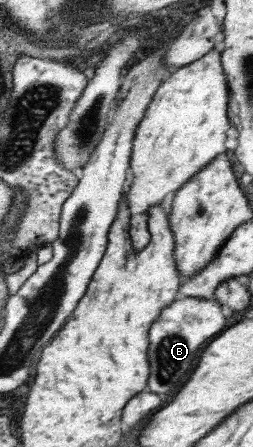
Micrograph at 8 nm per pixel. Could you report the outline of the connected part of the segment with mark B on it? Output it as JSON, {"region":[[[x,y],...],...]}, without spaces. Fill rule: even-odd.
{"region":[[[187,297],[175,300],[153,322],[149,332],[149,340],[152,341],[149,351],[149,360],[152,363],[152,376],[149,386],[157,394],[177,394],[175,390],[181,390],[191,374],[196,370],[201,355],[205,348],[215,340],[227,327],[227,318],[221,312],[221,304],[216,300],[203,300],[202,297]]]}

